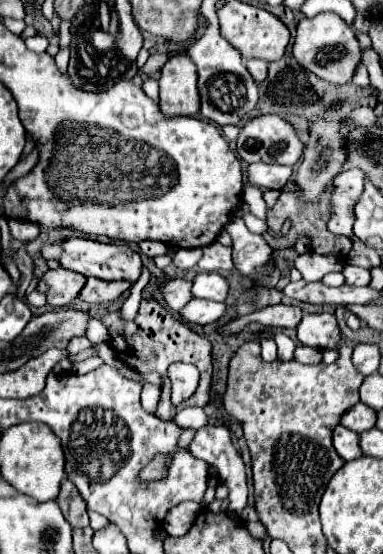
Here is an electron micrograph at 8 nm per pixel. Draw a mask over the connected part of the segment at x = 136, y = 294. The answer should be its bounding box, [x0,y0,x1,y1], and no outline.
[121,267,150,321]

